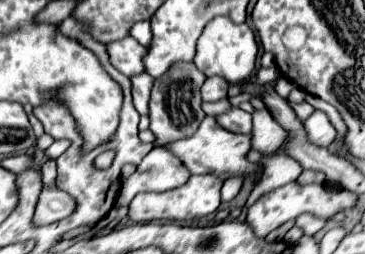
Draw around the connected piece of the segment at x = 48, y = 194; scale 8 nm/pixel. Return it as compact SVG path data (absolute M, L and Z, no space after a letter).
M47 160L41 168L41 180L43 180L43 190L39 194L37 206L35 206L35 214L33 214L33 224L35 226L45 226L45 224L53 224L65 216L69 216L73 212L73 204L75 200L55 188L55 178L57 178L57 170L55 170L55 160Z

